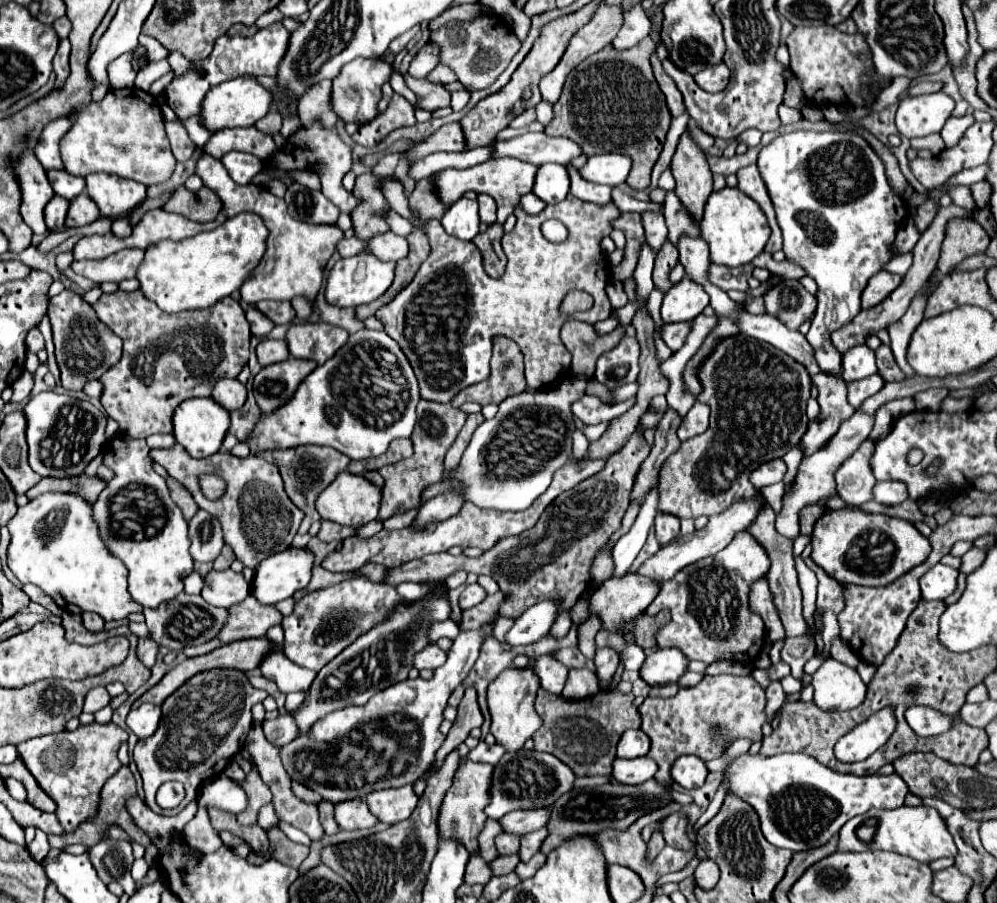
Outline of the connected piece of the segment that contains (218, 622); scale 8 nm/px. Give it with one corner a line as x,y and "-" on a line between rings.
182,591
180,595
176,595
176,599
168,603
160,603
160,607
156,609
144,609
144,617
146,617
146,627
152,641
172,651
180,651
184,647
202,645
214,639
218,631
224,627
228,611
222,607
208,605
200,595
188,595

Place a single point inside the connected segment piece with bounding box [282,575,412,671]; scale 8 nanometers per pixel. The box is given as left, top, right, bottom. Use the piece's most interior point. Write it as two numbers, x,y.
324,621

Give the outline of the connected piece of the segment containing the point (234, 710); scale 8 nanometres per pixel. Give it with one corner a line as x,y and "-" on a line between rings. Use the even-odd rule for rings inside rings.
212,669
196,673
180,685
164,703
162,719
156,733
140,739
134,747
134,761
144,781
144,801
154,813
171,816
170,811
156,805
156,791
166,781
180,781
186,789
186,799
179,805
181,812
192,799
204,779
222,773
230,759
244,747
246,735
252,727
252,705
264,701
266,691
250,685
244,671

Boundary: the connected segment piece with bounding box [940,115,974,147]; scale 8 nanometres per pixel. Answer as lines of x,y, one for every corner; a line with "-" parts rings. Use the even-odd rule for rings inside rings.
964,115
964,117
950,117
944,125
944,129
940,131
940,137
944,139
946,147
954,147
960,137
964,135
964,131
974,123
974,117
972,115

